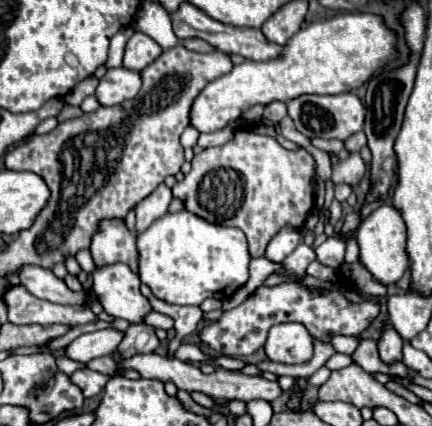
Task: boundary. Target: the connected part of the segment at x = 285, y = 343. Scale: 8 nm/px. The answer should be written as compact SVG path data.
M280 323L270 329L264 349L270 361L286 365L306 363L312 359L312 337L304 325Z

